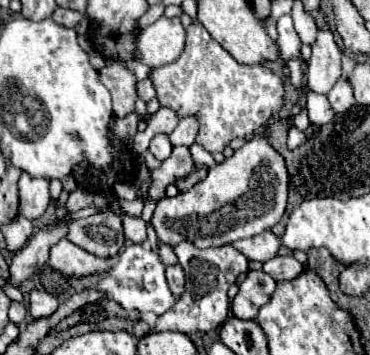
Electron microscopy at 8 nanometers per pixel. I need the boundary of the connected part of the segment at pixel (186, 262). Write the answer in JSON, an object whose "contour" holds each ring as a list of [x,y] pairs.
{"contour":[[[179,243],[173,247],[175,255],[179,257],[179,263],[185,269],[185,291],[179,297],[179,301],[163,313],[155,327],[149,333],[159,333],[159,331],[181,331],[181,333],[195,333],[195,331],[211,331],[217,329],[229,313],[229,297],[227,289],[237,281],[241,273],[249,271],[249,259],[237,251],[233,245],[223,245],[215,249],[199,249],[191,243]]]}

